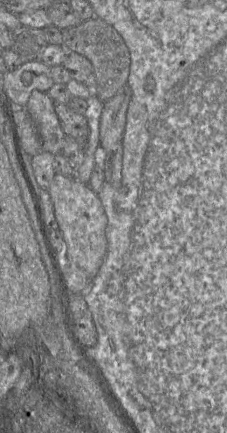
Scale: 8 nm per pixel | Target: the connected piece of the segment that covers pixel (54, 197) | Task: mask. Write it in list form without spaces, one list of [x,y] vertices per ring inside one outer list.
[[[55,174],[48,188],[54,214],[66,244],[67,260],[93,279],[107,252],[107,216],[96,192],[75,177]]]

